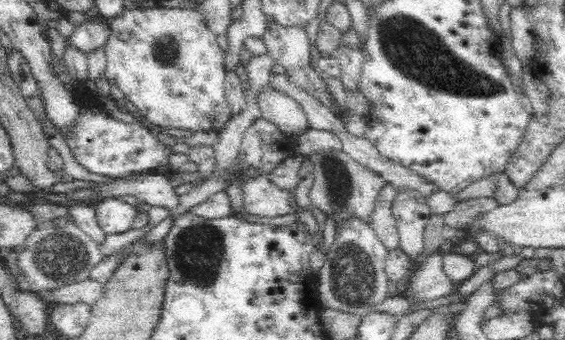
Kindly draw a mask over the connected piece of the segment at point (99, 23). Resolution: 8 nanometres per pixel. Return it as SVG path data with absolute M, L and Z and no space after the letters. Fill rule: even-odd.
M96 16L86 19L81 25L75 27L73 34L67 37L66 45L71 43L87 54L96 47L104 47L110 32L110 26L105 22L105 18Z

